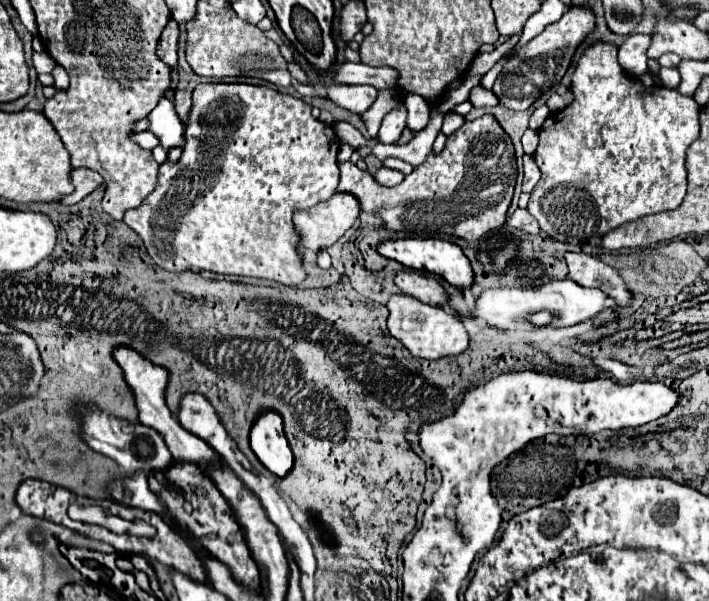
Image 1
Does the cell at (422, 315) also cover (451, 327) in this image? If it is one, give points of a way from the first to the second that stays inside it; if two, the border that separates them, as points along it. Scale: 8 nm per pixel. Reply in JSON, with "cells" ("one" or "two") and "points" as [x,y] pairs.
{"cells":"one","points":[[437,318]]}

